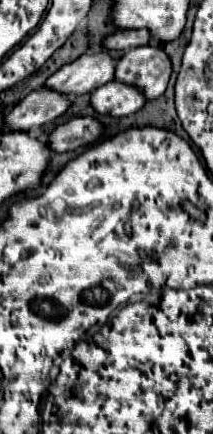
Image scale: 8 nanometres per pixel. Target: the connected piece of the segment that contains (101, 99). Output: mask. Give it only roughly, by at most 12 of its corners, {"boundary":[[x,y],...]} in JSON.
{"boundary":[[119,81],[95,89],[93,109],[111,117],[131,115],[147,99]]}

